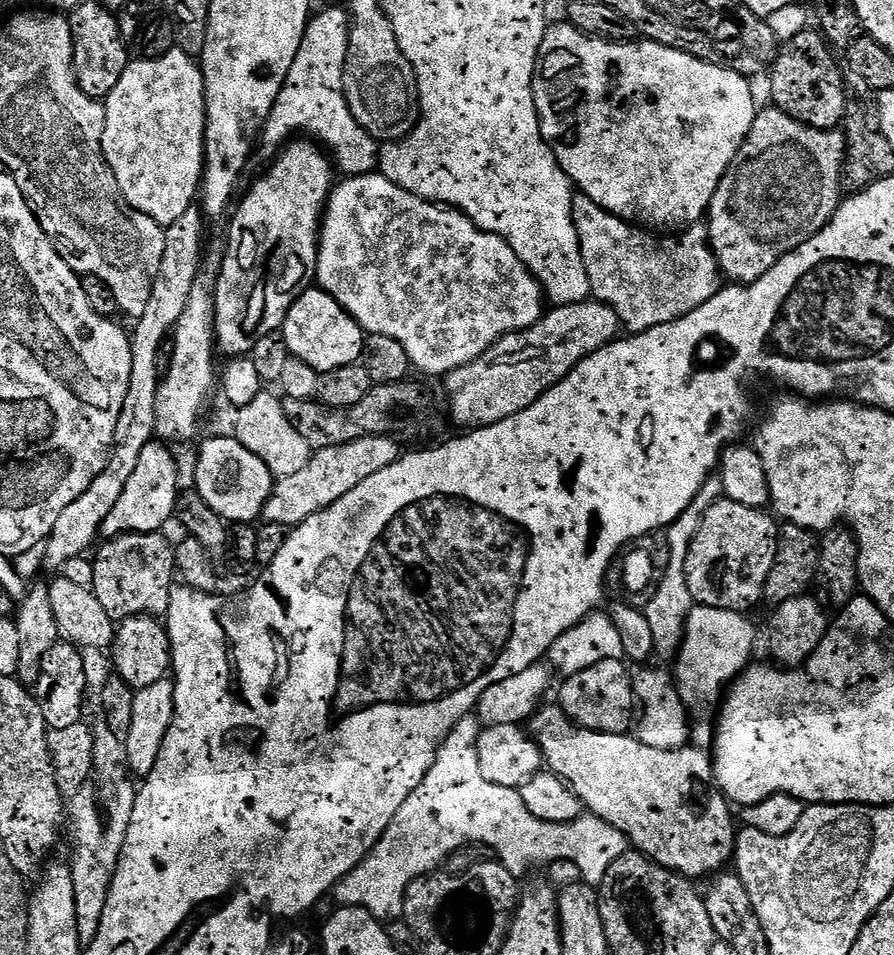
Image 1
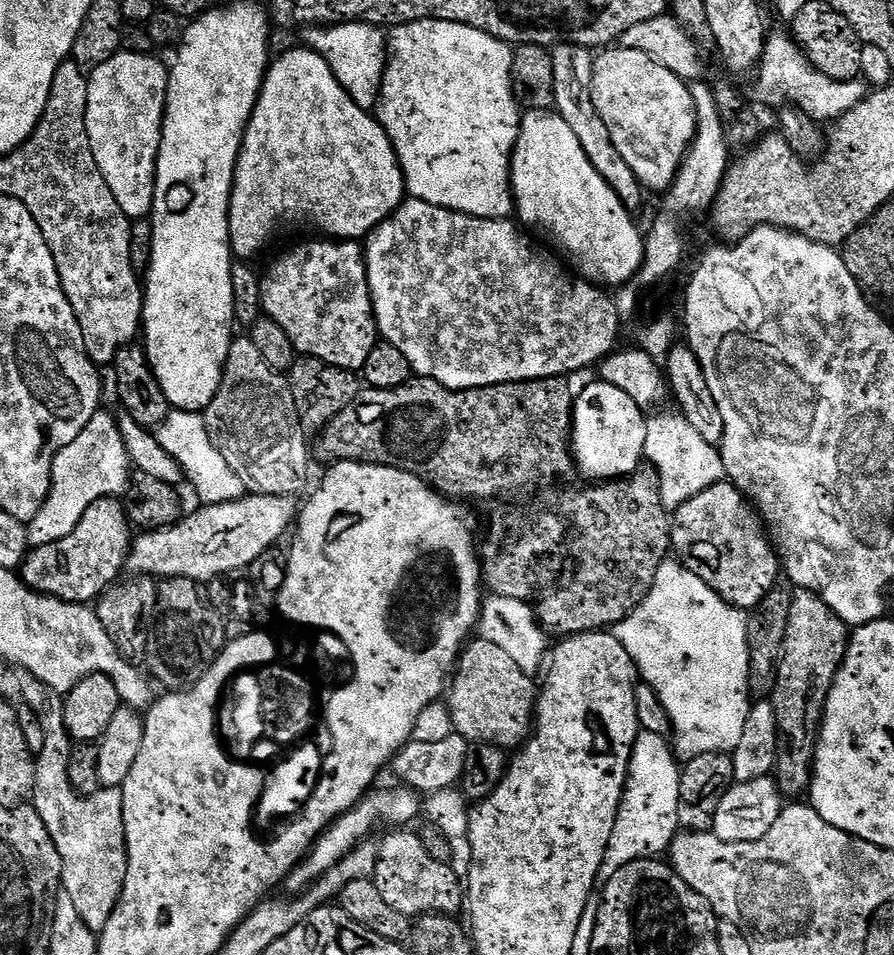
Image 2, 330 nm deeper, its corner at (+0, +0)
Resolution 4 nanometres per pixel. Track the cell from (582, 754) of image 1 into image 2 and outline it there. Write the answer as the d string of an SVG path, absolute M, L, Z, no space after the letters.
M472 638L460 653L446 703L455 735L473 745L492 744L495 748L516 750L533 731L537 695L537 681L525 674L506 650L494 646L494 642Z

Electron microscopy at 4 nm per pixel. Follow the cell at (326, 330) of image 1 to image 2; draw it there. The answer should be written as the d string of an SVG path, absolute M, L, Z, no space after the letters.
M312 238L309 244L300 244L289 256L274 261L272 269L263 273L260 285L264 312L278 322L282 330L286 330L300 356L313 356L348 372L359 373L363 369L366 358L370 358L370 350L374 350L378 343L378 329L372 309L364 249L357 241Z

